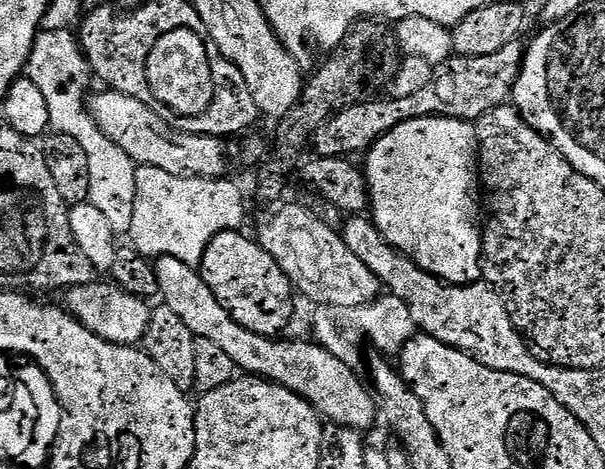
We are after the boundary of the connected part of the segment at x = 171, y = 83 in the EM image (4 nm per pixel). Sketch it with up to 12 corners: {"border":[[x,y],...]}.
{"border":[[178,26],[154,42],[146,78],[179,116],[202,114],[218,87],[209,45]]}

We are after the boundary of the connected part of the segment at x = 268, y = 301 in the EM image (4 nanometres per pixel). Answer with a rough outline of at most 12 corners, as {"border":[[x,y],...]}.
{"border":[[219,233],[198,271],[234,322],[276,338],[294,289],[251,235]]}

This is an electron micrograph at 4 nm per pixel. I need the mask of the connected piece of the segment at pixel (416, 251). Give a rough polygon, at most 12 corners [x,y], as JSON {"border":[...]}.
{"border":[[475,123],[366,153],[370,219],[448,284],[482,276]]}

